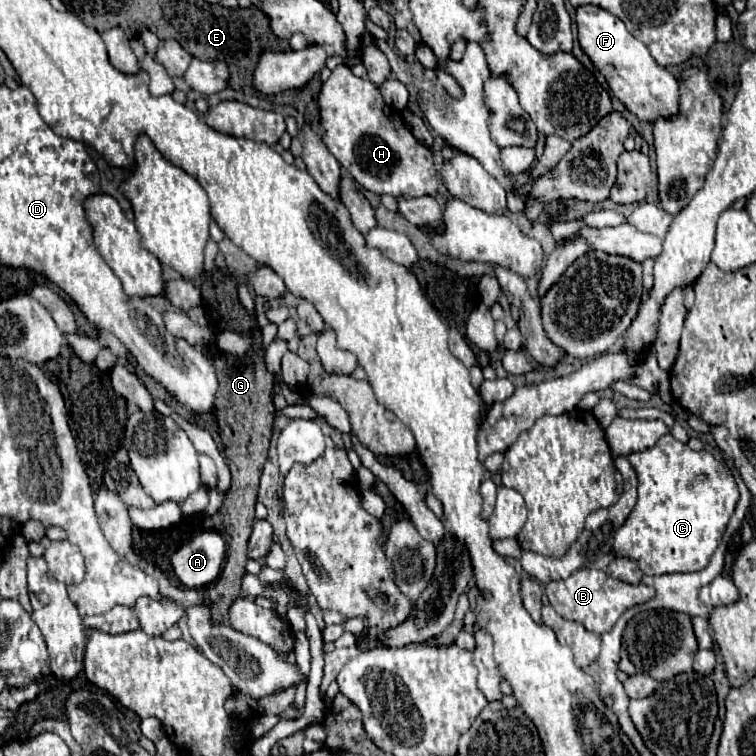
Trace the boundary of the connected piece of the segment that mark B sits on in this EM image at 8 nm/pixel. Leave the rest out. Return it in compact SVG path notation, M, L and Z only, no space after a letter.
M580 568L576 570L572 576L568 576L566 580L558 580L558 582L550 582L546 586L546 596L552 604L552 608L566 620L574 620L584 624L586 630L594 632L594 634L604 634L606 630L614 628L614 622L618 622L618 618L632 606L648 602L650 598L654 598L654 588L638 584L626 584L620 582L616 578L610 578L606 572L602 570L592 570L592 568Z

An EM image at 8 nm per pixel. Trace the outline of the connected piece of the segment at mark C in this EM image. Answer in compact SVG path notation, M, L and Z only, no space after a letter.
M672 434L662 436L658 444L654 444L646 452L630 454L628 460L632 462L638 474L638 502L628 520L616 530L614 536L616 554L634 560L638 568L648 576L702 570L708 564L714 550L718 548L726 524L738 502L738 488L730 470L722 462L718 462L712 454L704 450L694 452L688 448L688 444L678 442Z

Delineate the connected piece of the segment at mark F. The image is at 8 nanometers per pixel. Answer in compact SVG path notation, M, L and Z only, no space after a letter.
M576 6L578 42L592 64L606 78L614 96L638 118L654 122L658 116L672 116L678 112L678 80L650 56L648 48L636 40L624 22L600 6Z

